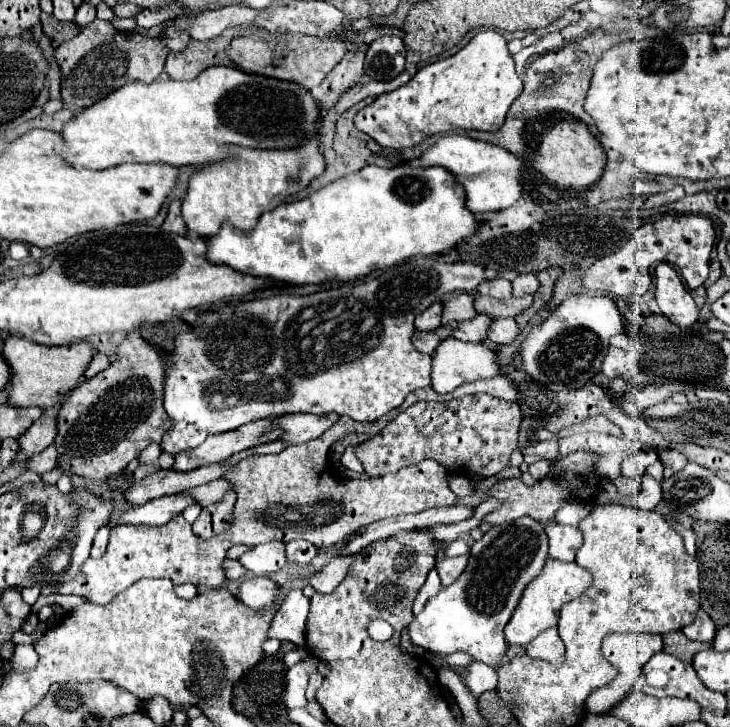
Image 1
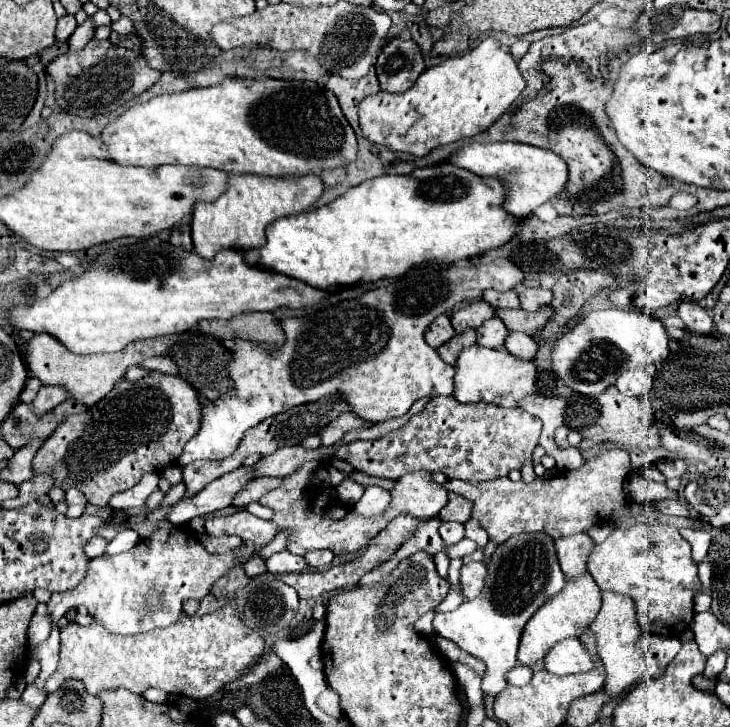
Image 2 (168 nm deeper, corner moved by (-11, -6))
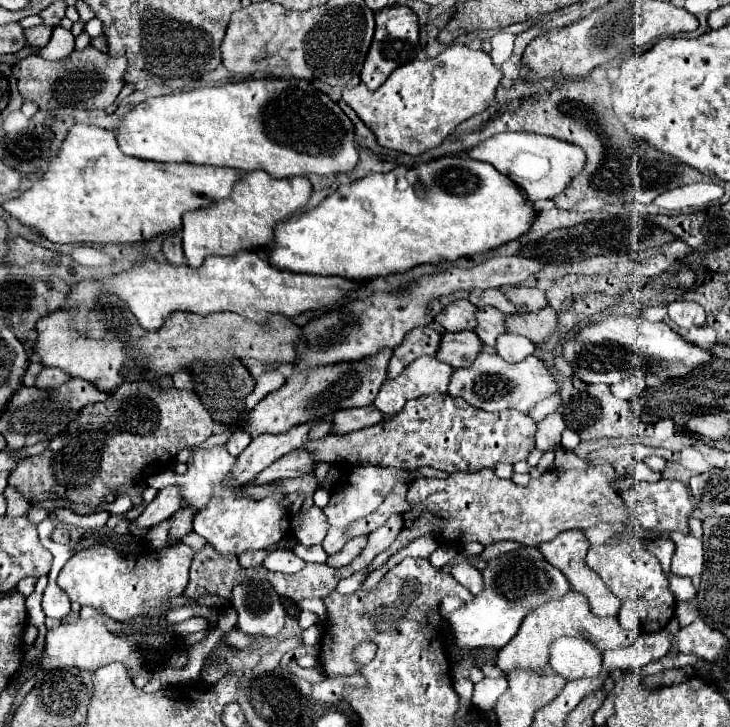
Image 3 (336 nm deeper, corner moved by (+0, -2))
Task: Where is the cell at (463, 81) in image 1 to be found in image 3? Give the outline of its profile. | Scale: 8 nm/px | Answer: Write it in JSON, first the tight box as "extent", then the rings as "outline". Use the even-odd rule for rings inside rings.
{"extent":[343,43,501,155],"outline":[[[451,43],[435,59],[415,59],[401,65],[377,91],[367,89],[363,83],[345,89],[343,101],[375,133],[381,147],[407,155],[421,155],[441,145],[457,125],[485,111],[495,99],[501,79],[501,69],[491,63],[491,57],[483,49]]]}

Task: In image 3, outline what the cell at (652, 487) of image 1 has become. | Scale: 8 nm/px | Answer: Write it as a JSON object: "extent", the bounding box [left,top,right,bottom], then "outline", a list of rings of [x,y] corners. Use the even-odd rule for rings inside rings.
{"extent":[633,461,661,483],"outline":[[[637,461],[637,463],[635,463],[635,473],[633,473],[633,477],[635,477],[637,481],[649,481],[649,483],[653,483],[653,481],[659,481],[659,479],[661,479],[661,473],[655,473],[655,471],[651,471],[643,461]]]}

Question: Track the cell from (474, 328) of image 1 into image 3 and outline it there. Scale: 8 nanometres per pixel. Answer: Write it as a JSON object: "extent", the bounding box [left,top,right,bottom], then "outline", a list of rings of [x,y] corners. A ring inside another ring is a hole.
{"extent":[475,307,505,347],"outline":[[[481,307],[477,311],[477,329],[475,329],[477,337],[485,345],[495,347],[495,339],[505,331],[503,319],[505,319],[505,313],[497,311],[495,307]]]}

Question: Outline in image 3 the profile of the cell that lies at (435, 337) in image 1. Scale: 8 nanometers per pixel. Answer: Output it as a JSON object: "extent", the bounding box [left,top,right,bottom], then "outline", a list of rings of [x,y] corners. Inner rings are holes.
{"extent":[437,331,481,369],"outline":[[[473,331],[459,333],[443,333],[441,345],[437,351],[437,359],[451,365],[453,369],[467,367],[473,363],[477,353],[481,351],[481,341]]]}

